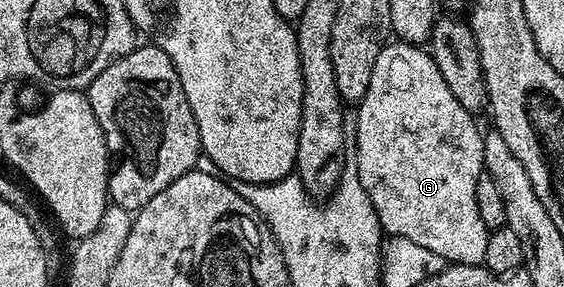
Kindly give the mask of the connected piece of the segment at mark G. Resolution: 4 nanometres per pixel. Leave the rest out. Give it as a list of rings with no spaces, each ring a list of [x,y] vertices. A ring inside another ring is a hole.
[[[401,40],[391,41],[383,46],[380,56],[376,56],[376,64],[372,64],[372,80],[368,80],[368,88],[364,92],[361,102],[357,103],[358,127],[352,130],[352,146],[358,149],[358,159],[356,165],[358,168],[358,179],[368,192],[368,200],[376,208],[376,216],[380,220],[383,231],[390,238],[403,238],[412,240],[412,244],[420,244],[420,248],[428,248],[428,252],[436,252],[436,256],[442,258],[443,263],[453,264],[455,266],[480,266],[486,261],[488,252],[488,240],[490,231],[486,229],[484,220],[480,220],[480,208],[476,204],[476,180],[484,172],[484,144],[482,143],[484,134],[476,123],[475,115],[469,114],[452,96],[448,89],[448,84],[444,84],[444,76],[440,76],[440,68],[431,60],[429,53],[422,46],[412,46],[409,42]]]

